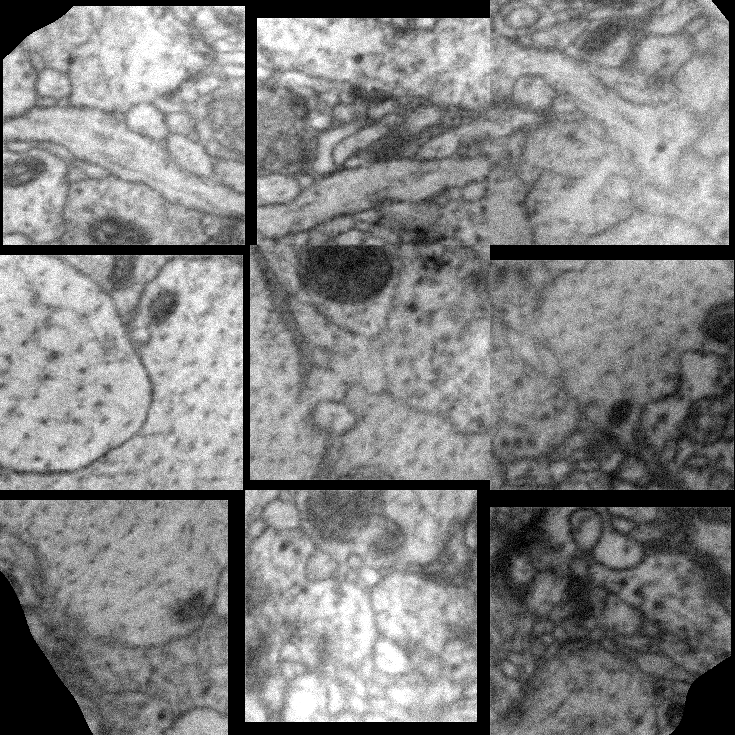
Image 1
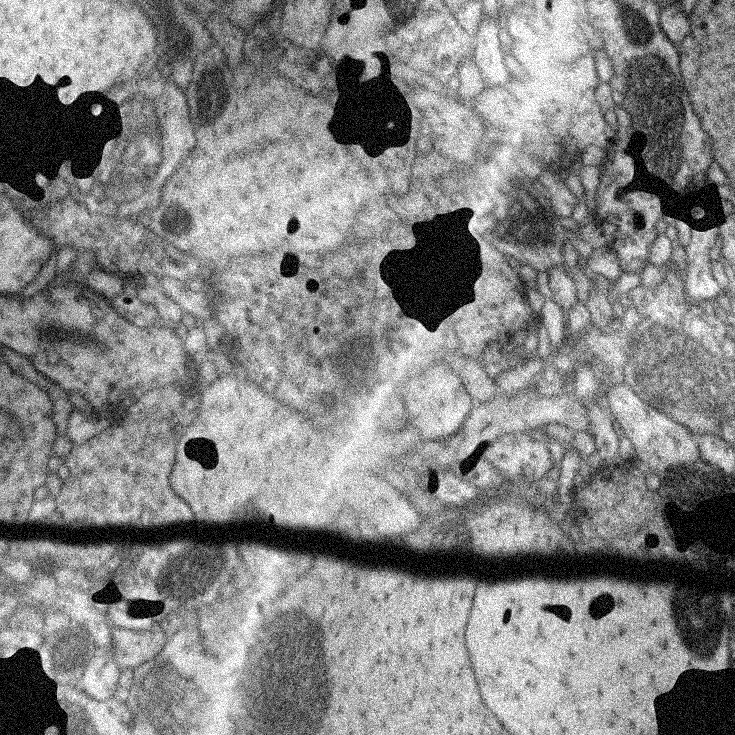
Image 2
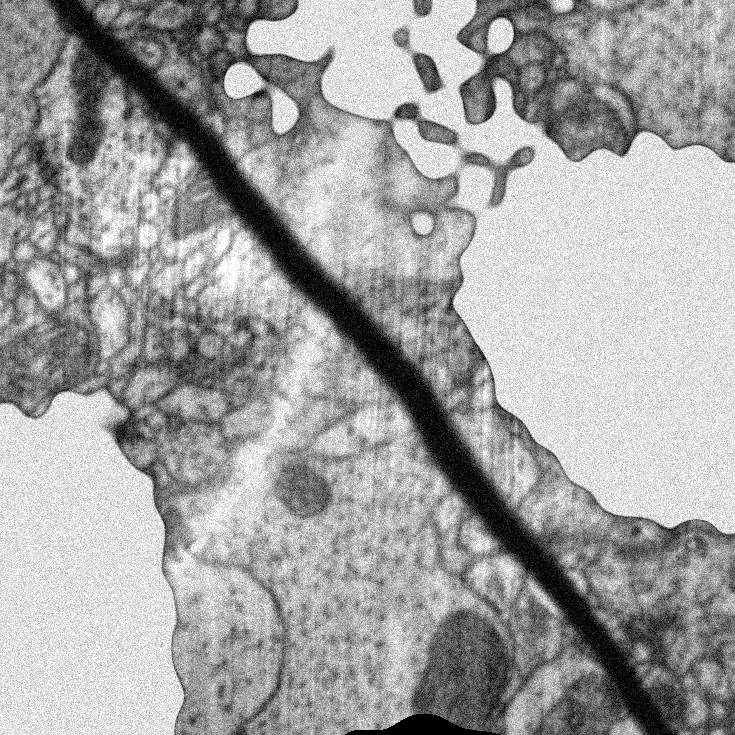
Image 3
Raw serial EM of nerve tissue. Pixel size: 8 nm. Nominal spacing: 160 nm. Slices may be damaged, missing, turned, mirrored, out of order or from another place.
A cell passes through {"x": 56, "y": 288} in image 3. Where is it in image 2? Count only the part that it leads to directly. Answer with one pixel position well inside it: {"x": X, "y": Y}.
{"x": 701, "y": 285}

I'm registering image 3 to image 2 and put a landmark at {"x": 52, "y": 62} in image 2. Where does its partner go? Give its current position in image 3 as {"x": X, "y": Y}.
{"x": 688, "y": 61}

